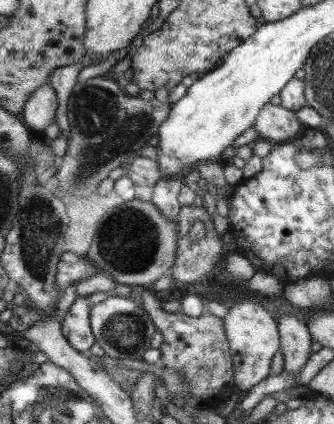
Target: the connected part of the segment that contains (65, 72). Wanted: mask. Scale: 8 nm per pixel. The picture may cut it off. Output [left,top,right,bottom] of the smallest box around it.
[49,63,83,141]

